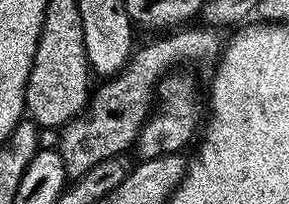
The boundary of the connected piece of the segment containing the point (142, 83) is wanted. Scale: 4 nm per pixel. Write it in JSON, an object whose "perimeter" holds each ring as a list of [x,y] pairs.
{"perimeter":[[[180,28],[175,32],[165,33],[163,36],[156,36],[153,42],[148,42],[144,47],[137,49],[128,61],[126,69],[115,75],[111,80],[103,83],[104,87],[100,91],[91,95],[90,101],[83,115],[63,127],[60,135],[60,145],[58,147],[64,167],[68,172],[69,179],[75,180],[81,178],[83,174],[90,168],[94,168],[94,164],[98,164],[103,158],[118,158],[125,152],[137,145],[140,131],[144,129],[144,125],[148,122],[152,110],[152,97],[156,94],[156,85],[173,68],[180,68],[183,62],[208,62],[217,57],[222,50],[222,41],[215,29],[203,28],[204,30],[188,30],[192,28]]]}

